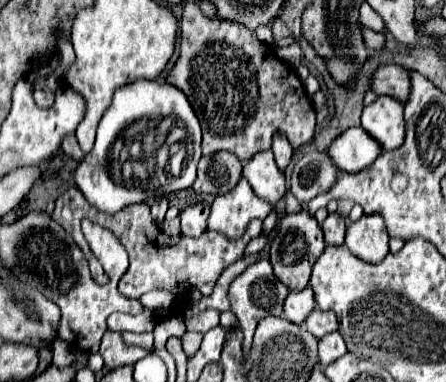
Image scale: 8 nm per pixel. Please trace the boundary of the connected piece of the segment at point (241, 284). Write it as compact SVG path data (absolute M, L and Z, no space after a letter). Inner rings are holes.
M261 259L259 263L251 265L245 269L245 273L241 273L229 287L229 299L231 299L231 311L235 313L239 327L243 331L243 353L249 355L251 351L251 343L253 343L253 335L255 335L255 327L257 323L267 317L267 315L281 315L283 311L283 301L287 297L289 289L279 283L279 279L275 279L271 263L267 259Z

